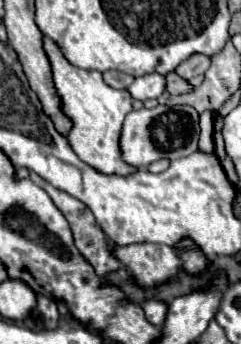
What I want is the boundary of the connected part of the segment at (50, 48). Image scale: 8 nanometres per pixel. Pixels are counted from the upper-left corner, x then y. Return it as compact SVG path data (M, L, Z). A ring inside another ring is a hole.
M44 38L44 50L48 54L48 60L52 64L54 72L54 84L58 90L58 96L62 100L64 114L74 122L68 142L76 156L92 166L94 170L100 170L100 174L132 174L136 170L134 166L128 166L120 158L120 130L124 116L132 110L132 96L128 90L116 90L110 88L98 70L84 70L78 66L72 66L64 54L60 54L60 46L52 42L52 38Z

